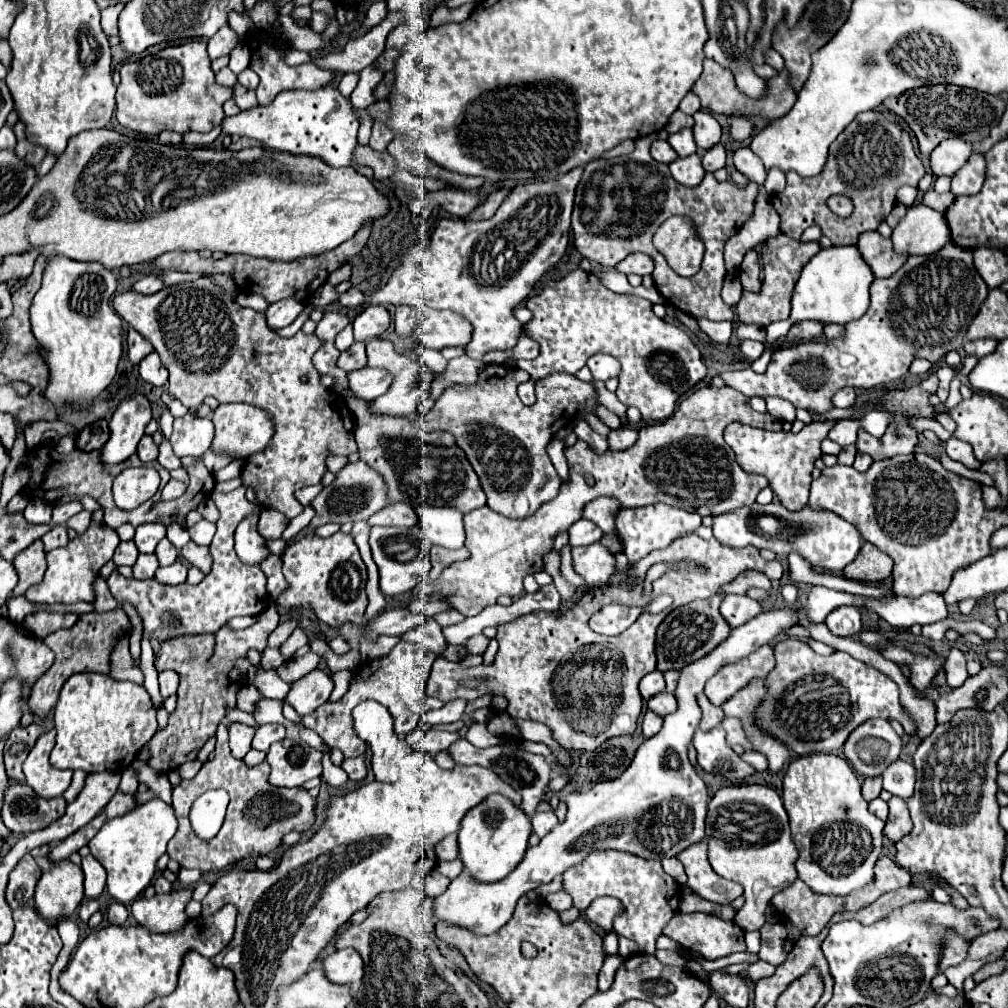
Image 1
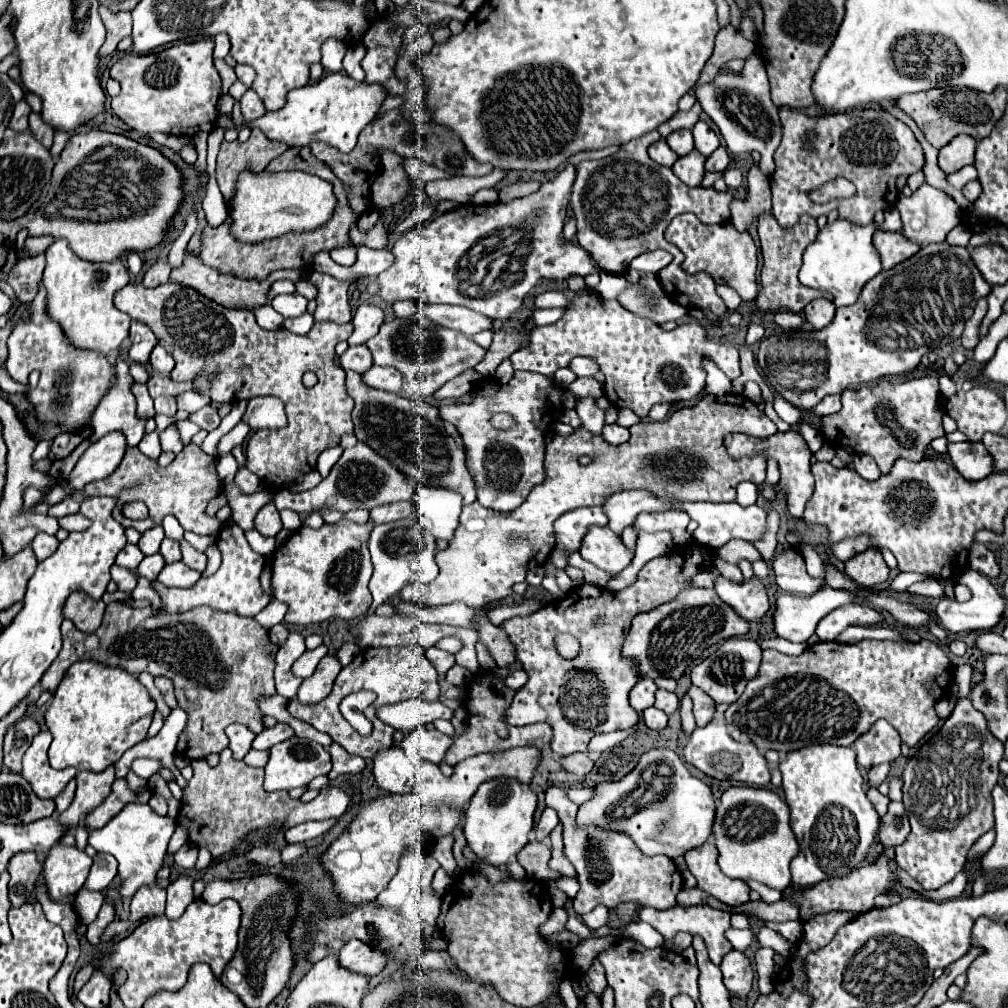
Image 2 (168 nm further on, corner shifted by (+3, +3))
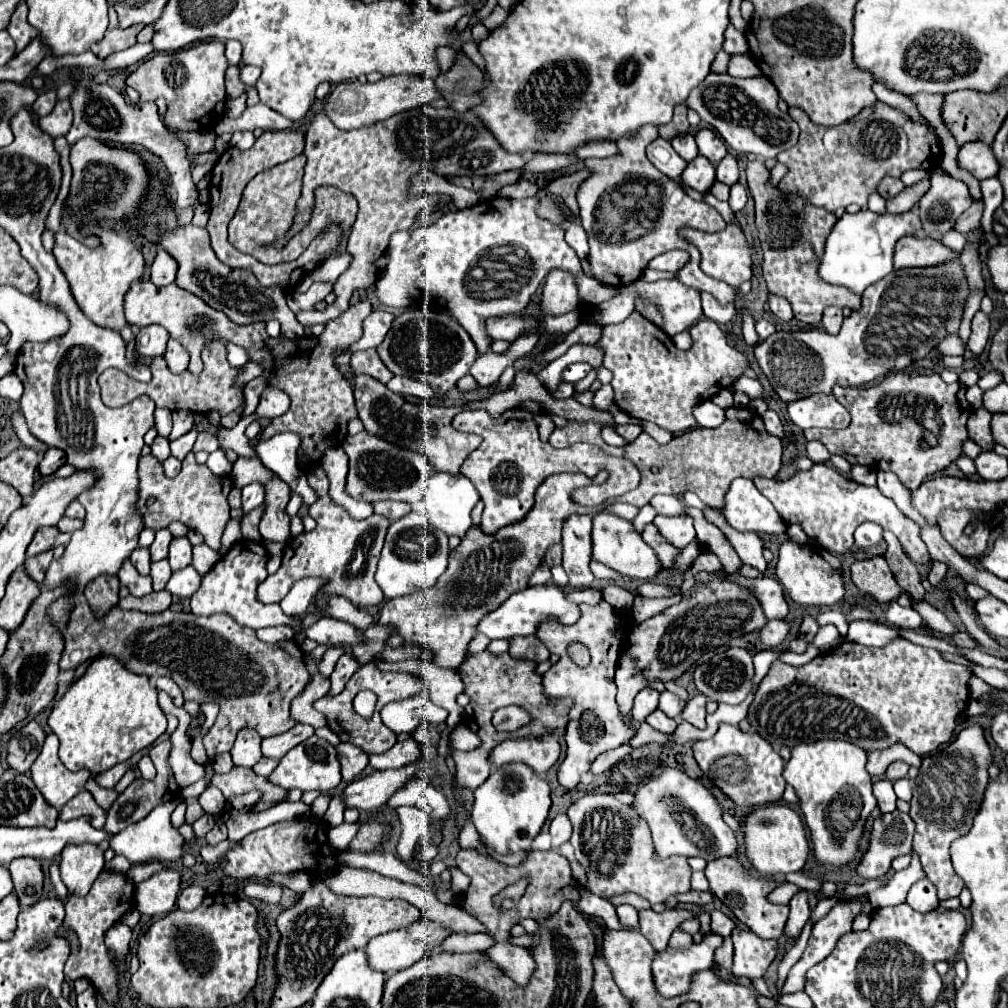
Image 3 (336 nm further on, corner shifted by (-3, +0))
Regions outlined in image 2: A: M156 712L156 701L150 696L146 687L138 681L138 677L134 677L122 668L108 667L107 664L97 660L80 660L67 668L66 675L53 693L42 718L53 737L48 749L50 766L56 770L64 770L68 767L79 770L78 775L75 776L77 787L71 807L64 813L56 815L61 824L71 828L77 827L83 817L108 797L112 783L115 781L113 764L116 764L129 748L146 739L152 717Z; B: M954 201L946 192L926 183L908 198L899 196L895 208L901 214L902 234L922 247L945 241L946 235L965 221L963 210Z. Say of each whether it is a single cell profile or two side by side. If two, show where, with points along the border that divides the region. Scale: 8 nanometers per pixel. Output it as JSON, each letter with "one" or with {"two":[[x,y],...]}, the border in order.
{"A":{"two":[[113,765],[108,765],[101,771],[91,771],[89,769],[79,771]]},"B":"one"}

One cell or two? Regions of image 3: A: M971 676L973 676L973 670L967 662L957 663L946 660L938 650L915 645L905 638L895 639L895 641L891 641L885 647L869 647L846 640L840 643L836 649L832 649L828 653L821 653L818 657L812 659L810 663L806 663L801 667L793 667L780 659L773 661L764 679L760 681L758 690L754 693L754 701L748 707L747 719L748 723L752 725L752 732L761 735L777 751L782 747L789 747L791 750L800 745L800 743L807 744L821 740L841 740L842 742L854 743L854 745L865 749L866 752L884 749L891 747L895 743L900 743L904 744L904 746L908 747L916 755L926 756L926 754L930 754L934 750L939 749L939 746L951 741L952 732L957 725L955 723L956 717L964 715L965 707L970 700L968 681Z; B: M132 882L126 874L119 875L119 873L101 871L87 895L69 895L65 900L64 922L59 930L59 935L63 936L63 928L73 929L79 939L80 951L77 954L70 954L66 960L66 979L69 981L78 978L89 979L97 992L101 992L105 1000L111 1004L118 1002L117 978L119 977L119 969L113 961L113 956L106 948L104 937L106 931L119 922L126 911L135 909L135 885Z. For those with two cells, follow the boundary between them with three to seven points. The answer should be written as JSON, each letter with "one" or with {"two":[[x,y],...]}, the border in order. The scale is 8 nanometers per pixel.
{"A":"one","B":"one"}

